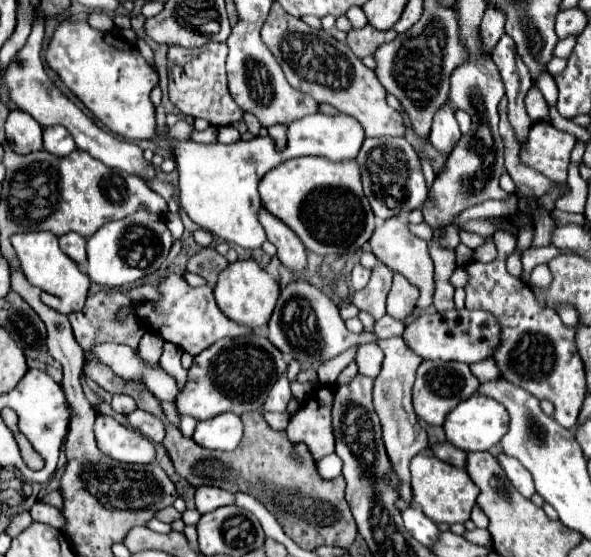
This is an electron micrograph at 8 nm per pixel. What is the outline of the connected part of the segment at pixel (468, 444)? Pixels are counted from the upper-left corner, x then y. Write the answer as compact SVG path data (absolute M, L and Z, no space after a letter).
M473 394L467 402L461 402L445 420L443 424L447 440L465 450L465 452L477 452L477 450L491 450L509 430L509 414L503 404L499 404L495 398L489 398L485 394Z

